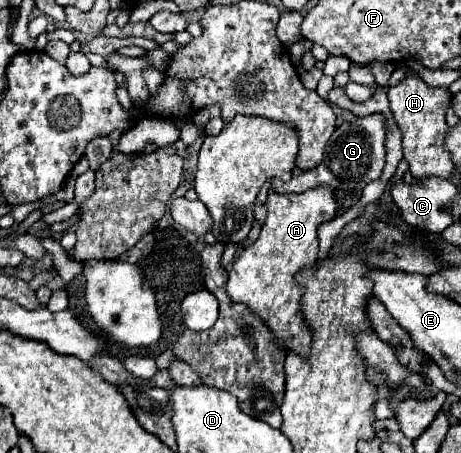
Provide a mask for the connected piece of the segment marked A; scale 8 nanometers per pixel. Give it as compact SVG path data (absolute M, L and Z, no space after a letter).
M319 185L315 189L303 191L303 193L277 193L273 189L269 189L269 197L267 197L267 221L261 227L261 235L259 239L249 245L247 249L241 251L241 255L233 261L233 267L229 271L229 281L227 281L227 293L235 303L243 303L247 307L251 307L265 323L269 323L269 329L281 339L285 341L285 347L289 347L289 324L299 324L301 331L307 331L300 336L291 340L290 349L297 355L301 355L303 359L309 357L311 350L312 332L301 314L301 295L303 295L303 287L295 281L295 273L301 269L307 269L315 263L317 253L319 253L319 239L317 239L317 229L321 223L331 221L337 215L337 201L335 201L335 189L329 185Z

